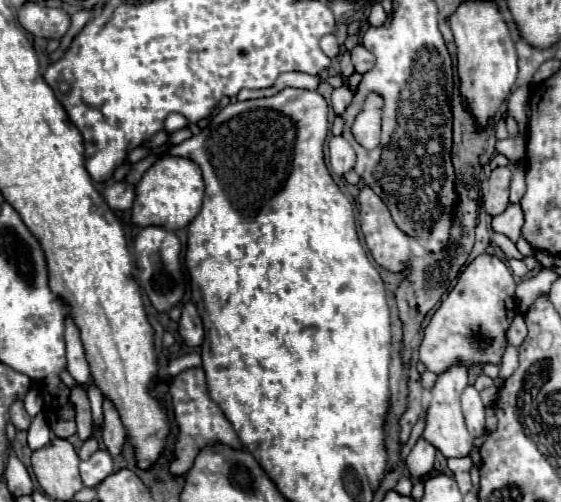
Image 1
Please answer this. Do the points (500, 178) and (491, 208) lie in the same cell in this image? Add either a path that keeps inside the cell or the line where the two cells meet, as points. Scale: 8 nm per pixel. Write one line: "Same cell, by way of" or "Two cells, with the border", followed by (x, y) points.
Same cell, by way of (493, 193)

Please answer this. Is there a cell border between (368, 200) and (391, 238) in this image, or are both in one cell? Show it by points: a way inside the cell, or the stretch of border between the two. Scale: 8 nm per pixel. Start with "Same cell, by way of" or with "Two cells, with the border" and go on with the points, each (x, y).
Same cell, by way of (382, 218)

